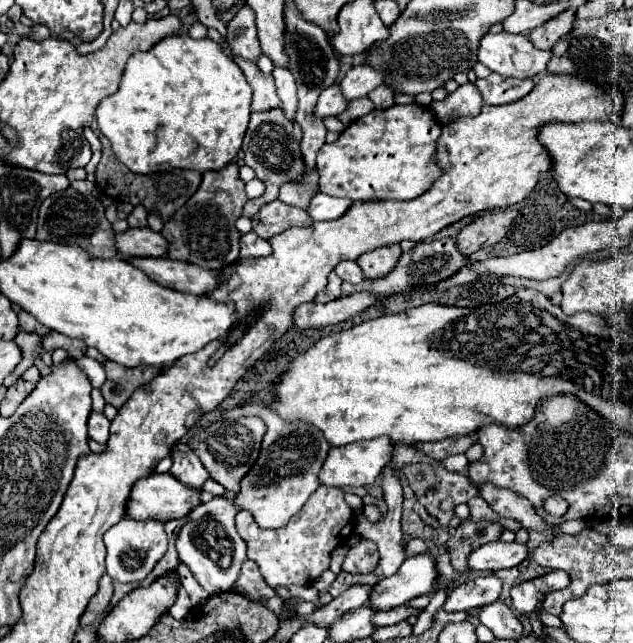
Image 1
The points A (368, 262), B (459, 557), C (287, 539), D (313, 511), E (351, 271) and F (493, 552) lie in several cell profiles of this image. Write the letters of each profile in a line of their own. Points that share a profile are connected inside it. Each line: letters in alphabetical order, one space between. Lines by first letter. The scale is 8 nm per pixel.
A
B
C D
E
F

